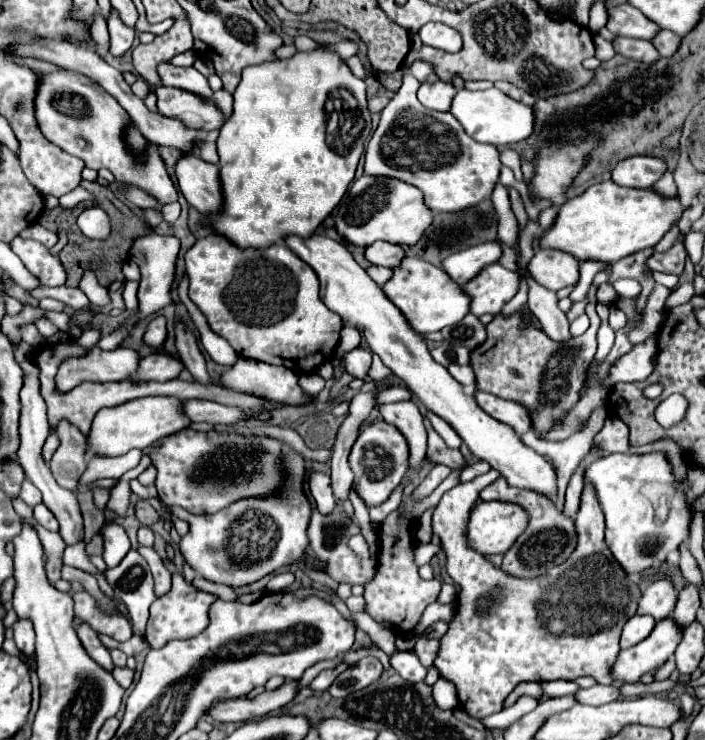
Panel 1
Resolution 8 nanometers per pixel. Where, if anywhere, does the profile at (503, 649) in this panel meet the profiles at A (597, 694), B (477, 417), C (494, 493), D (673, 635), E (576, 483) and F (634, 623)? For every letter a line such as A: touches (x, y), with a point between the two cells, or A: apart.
A: touches (605, 684)
B: touches (496, 471)
C: touches (552, 567)
D: touches (612, 665)
E: touches (580, 501)
F: touches (622, 628)

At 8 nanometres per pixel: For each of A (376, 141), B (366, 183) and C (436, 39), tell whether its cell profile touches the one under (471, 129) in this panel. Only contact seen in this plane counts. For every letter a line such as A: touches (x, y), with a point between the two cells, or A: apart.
A: touches (467, 133)
B: apart
C: apart

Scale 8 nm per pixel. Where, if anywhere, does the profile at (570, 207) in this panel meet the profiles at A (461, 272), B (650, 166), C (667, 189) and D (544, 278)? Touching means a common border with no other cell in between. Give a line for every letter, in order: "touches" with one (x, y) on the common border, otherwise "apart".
A: apart
B: touches (628, 187)
C: touches (661, 195)
D: touches (561, 251)

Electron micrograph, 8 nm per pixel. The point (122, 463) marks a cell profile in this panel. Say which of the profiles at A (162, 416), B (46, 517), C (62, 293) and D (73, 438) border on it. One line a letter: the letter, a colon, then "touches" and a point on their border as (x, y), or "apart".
A: touches (118, 455)
B: apart
C: apart
D: touches (81, 474)

